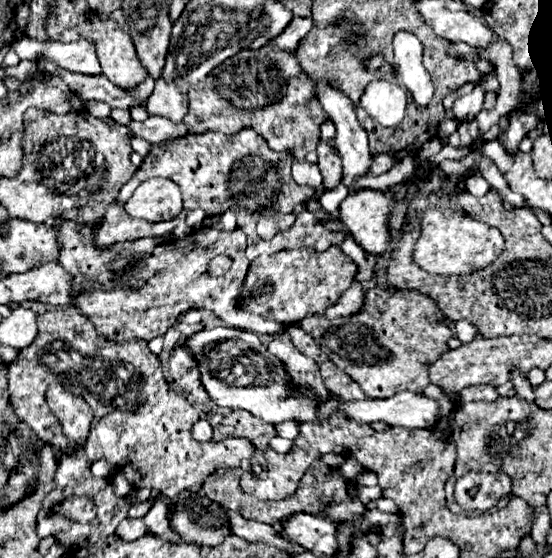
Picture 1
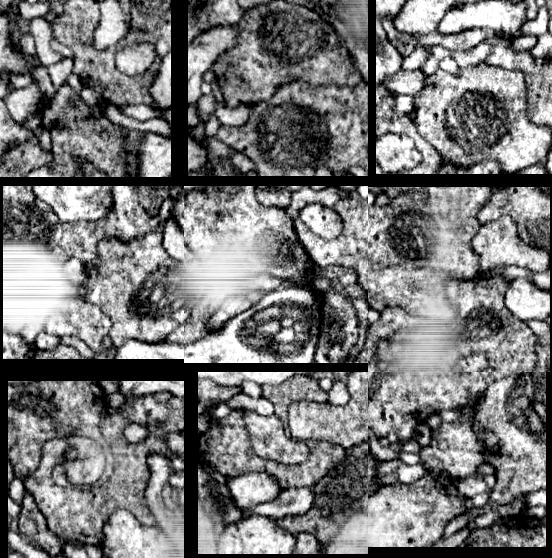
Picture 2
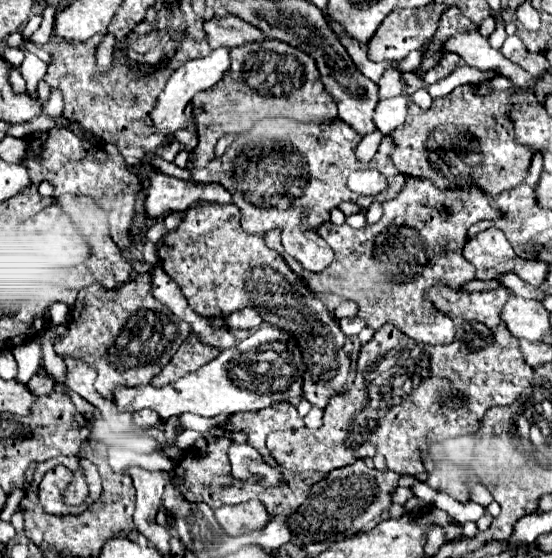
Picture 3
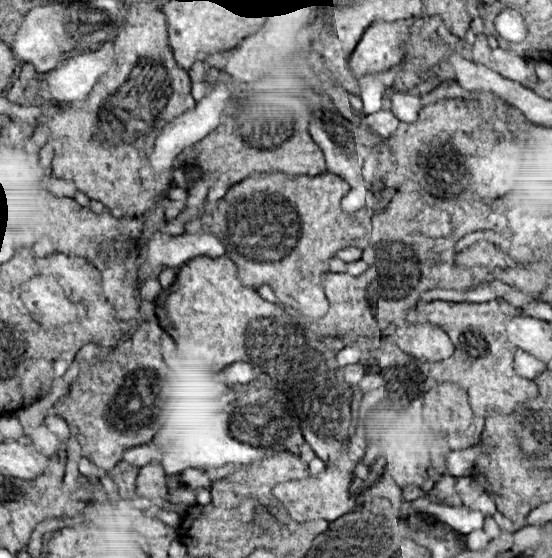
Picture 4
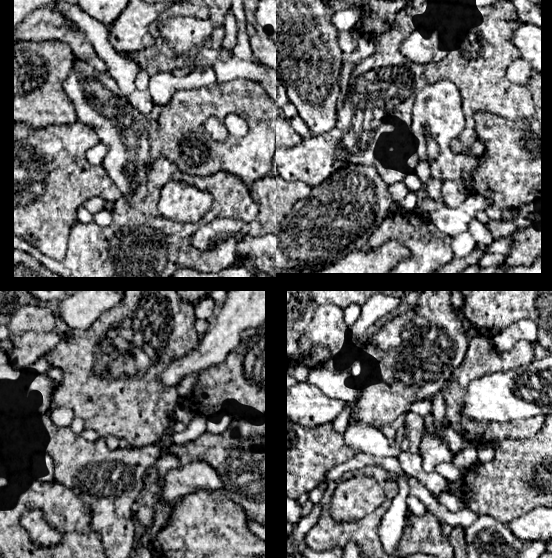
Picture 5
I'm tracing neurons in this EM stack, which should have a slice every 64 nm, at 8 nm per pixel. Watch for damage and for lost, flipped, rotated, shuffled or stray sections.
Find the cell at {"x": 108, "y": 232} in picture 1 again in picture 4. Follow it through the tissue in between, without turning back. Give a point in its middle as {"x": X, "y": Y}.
{"x": 280, "y": 230}

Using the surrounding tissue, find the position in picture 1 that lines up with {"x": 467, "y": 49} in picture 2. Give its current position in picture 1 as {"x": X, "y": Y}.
{"x": 77, "y": 94}

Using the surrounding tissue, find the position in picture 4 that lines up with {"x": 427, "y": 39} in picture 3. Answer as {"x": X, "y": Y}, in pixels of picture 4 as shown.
{"x": 408, "y": 53}

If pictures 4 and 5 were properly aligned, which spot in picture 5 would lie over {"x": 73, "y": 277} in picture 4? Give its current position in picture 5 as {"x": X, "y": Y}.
{"x": 67, "y": 506}

